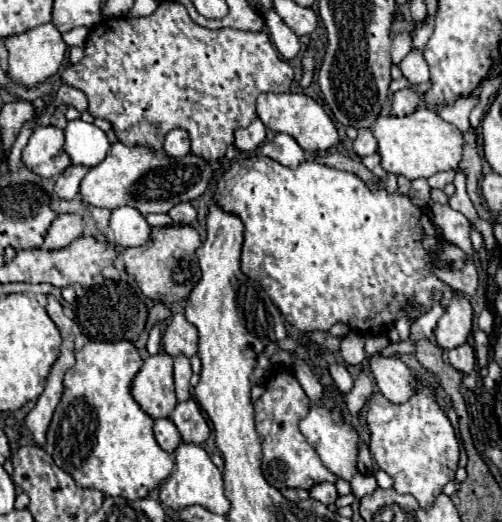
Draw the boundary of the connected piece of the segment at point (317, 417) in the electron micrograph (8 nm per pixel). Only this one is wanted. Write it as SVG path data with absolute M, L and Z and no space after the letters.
M314 405L314 407L310 409L310 413L300 421L300 431L306 435L308 443L312 443L312 447L318 451L322 463L324 463L332 473L336 473L340 479L346 479L346 481L352 479L352 475L358 471L358 469L356 469L356 453L358 453L356 447L358 447L360 437L358 437L358 433L344 421L342 413L340 413L336 407L328 409L328 407L318 407L318 405Z

